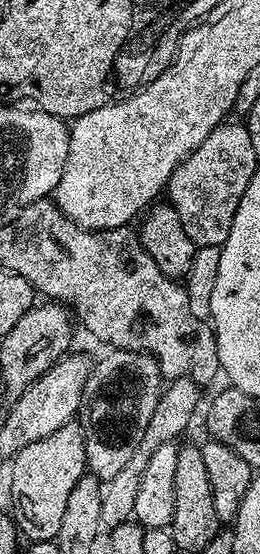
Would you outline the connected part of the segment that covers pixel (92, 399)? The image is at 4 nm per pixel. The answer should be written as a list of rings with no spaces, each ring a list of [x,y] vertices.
[[[110,349],[107,354],[107,357],[93,362],[88,383],[84,383],[77,415],[86,440],[87,470],[101,482],[114,478],[128,464],[128,459],[135,454],[136,447],[140,446],[140,441],[148,428],[148,421],[156,411],[157,401],[164,390],[162,372],[150,353],[131,349]]]

